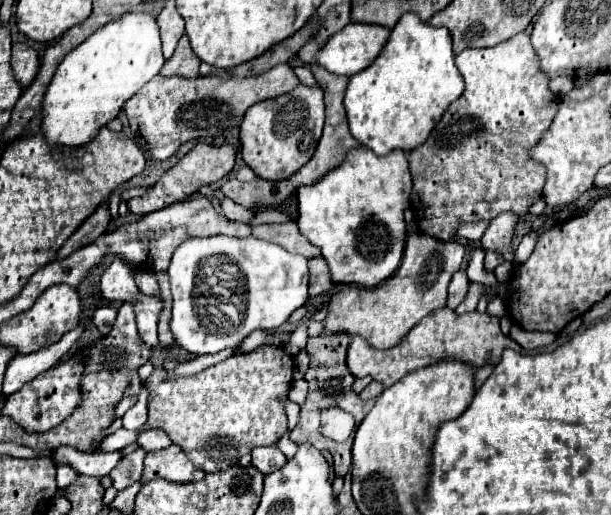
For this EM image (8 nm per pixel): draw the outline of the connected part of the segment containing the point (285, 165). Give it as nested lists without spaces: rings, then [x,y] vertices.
[[[297,86],[293,92],[251,106],[241,124],[241,158],[263,180],[283,180],[305,166],[321,138],[325,118],[323,90],[319,86]]]

